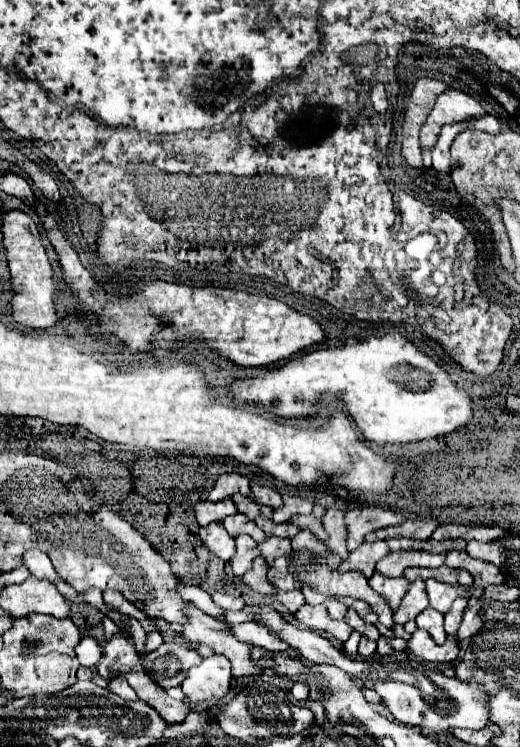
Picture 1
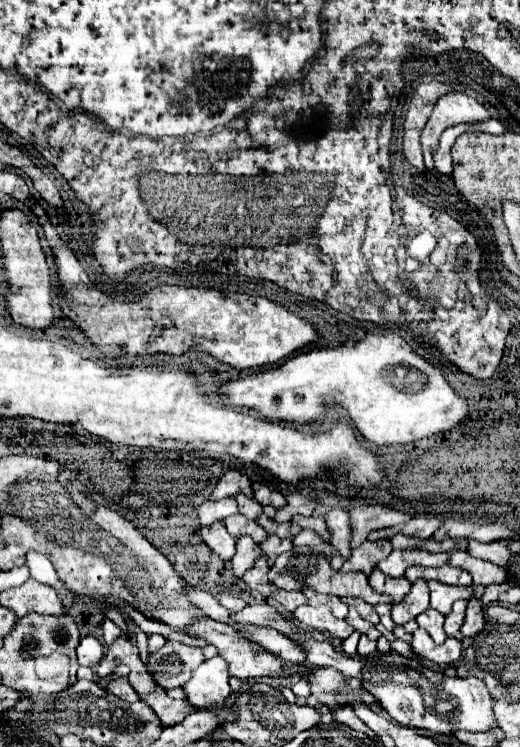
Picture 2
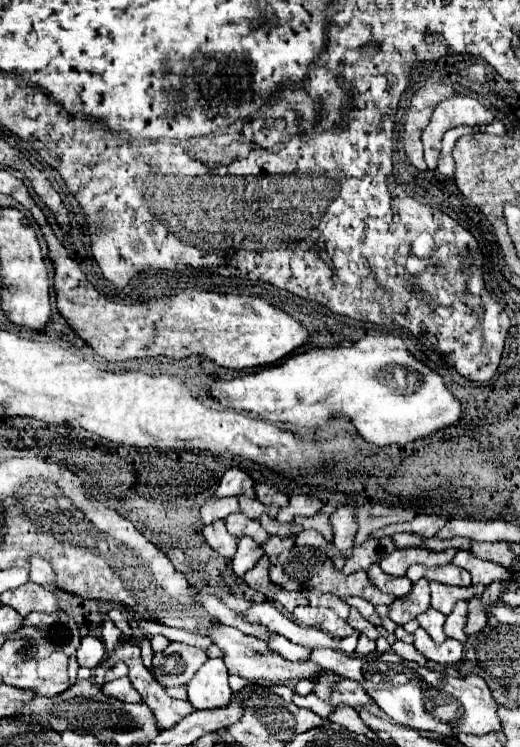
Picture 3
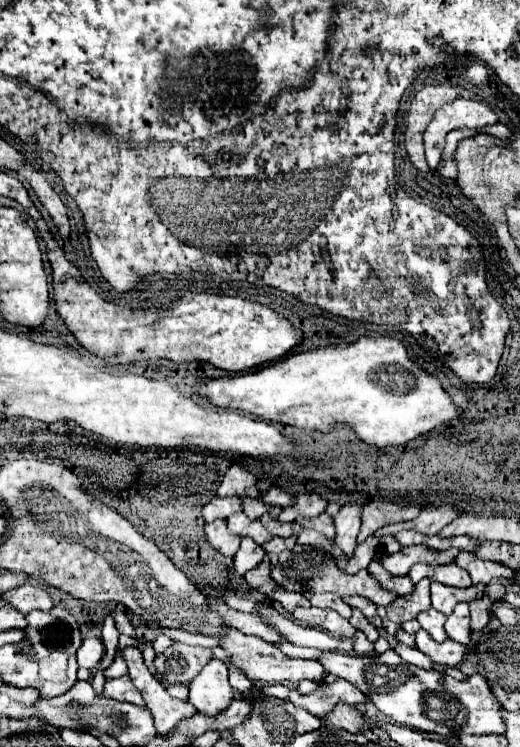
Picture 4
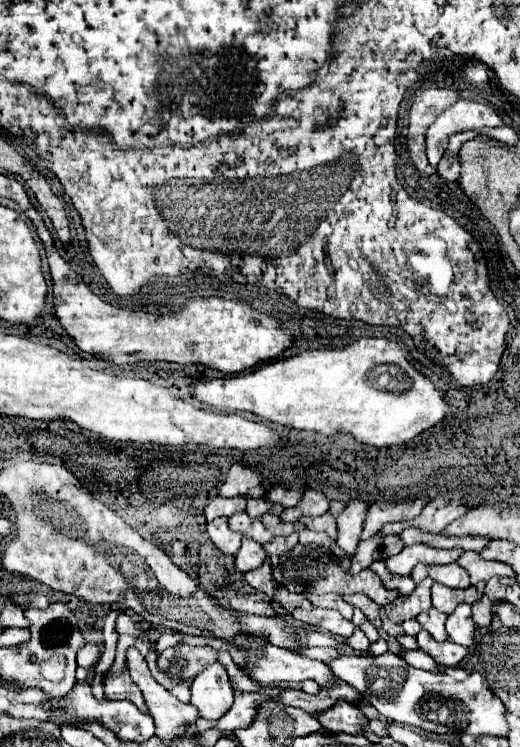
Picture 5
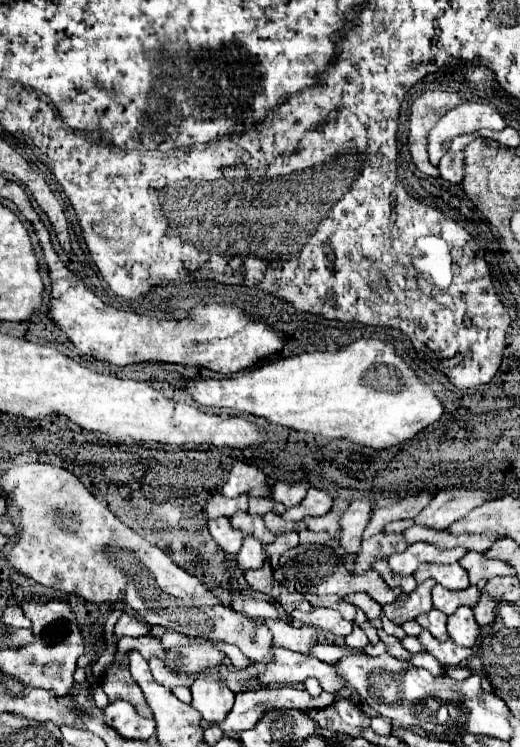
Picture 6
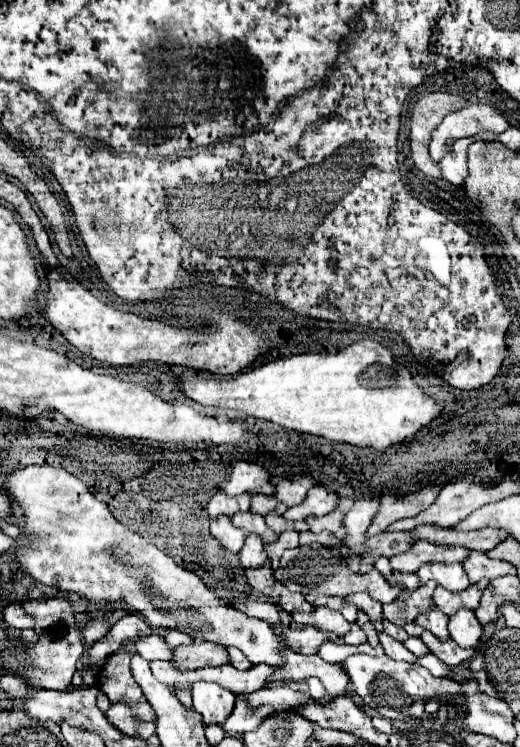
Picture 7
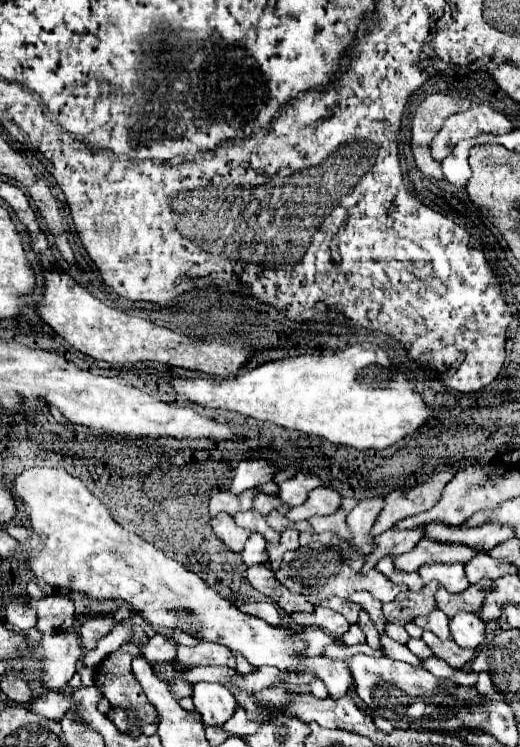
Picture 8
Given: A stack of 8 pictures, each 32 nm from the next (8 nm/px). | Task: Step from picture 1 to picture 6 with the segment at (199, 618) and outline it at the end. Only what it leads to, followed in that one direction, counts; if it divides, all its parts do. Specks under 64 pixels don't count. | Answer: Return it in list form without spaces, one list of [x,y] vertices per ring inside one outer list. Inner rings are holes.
[[[274,648],[274,662],[268,662],[268,670],[262,676],[262,686],[268,684],[292,684],[292,682],[304,682],[306,678],[314,676],[320,680],[322,688],[330,694],[342,690],[346,684],[338,676],[334,664],[326,664],[314,656],[298,654],[286,648]]]

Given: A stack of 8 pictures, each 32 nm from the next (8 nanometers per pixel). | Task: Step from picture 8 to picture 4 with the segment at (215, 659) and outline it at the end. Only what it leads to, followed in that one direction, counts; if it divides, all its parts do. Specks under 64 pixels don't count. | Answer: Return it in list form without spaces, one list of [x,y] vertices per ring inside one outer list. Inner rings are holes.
[[[176,642],[156,656],[154,666],[168,684],[190,684],[190,680],[212,660],[212,648],[196,648]]]

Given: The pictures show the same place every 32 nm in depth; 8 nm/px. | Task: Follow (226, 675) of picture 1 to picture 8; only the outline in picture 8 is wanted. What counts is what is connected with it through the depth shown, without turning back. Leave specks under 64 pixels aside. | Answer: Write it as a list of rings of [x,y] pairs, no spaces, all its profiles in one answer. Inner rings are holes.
[[[198,682],[194,684],[194,706],[202,716],[204,726],[222,730],[222,726],[234,716],[238,704],[228,688],[216,682]]]

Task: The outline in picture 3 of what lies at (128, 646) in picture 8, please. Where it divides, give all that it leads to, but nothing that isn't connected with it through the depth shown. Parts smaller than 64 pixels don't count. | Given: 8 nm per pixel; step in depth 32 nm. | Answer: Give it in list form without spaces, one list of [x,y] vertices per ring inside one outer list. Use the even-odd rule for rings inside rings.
[[[126,676],[118,678],[118,680],[112,680],[112,682],[106,682],[102,692],[106,696],[112,696],[112,698],[122,700],[122,702],[142,702],[140,694],[134,690],[134,686],[130,684],[130,680]]]

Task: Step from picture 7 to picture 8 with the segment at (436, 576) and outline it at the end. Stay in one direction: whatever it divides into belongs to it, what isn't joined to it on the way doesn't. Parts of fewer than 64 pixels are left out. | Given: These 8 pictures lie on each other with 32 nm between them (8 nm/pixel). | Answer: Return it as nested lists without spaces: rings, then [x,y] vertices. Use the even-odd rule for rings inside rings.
[[[426,564],[418,572],[424,584],[428,584],[430,580],[436,580],[440,582],[440,586],[444,586],[452,594],[464,592],[470,586],[464,574],[464,564]]]

